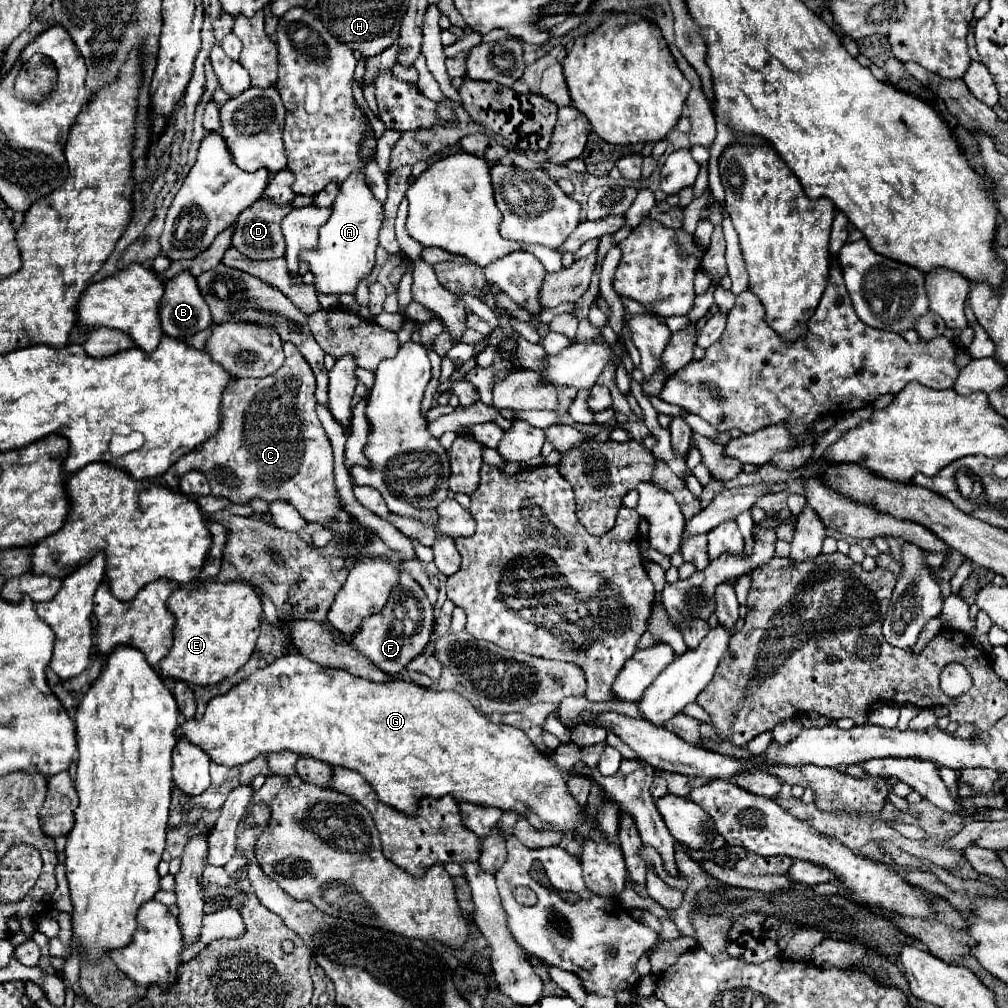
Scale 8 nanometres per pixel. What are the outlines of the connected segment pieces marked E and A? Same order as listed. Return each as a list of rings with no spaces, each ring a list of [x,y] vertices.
[[[203,581],[195,589],[177,587],[167,599],[167,609],[175,617],[175,627],[173,647],[157,665],[157,673],[163,679],[211,687],[235,675],[249,661],[259,637],[263,613],[259,591],[253,585]]]
[[[351,175],[339,189],[337,199],[331,205],[331,215],[329,219],[319,227],[319,241],[313,253],[309,251],[301,251],[299,259],[305,261],[309,265],[309,271],[313,273],[315,281],[315,291],[317,293],[325,293],[325,295],[353,295],[357,291],[357,285],[361,279],[369,277],[373,267],[375,267],[375,249],[379,245],[379,229],[383,223],[383,205],[373,197],[373,193],[369,191],[365,179],[361,179],[361,175]]]

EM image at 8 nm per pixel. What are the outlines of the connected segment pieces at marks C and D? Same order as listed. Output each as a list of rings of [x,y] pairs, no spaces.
[[[285,343],[285,363],[275,371],[275,375],[261,379],[235,379],[225,387],[221,397],[219,431],[201,443],[201,447],[183,455],[173,467],[169,467],[169,471],[165,471],[163,479],[175,489],[185,473],[201,471],[211,485],[213,497],[223,497],[241,505],[249,505],[253,499],[263,499],[267,503],[287,501],[307,523],[319,523],[323,527],[335,525],[335,515],[341,505],[335,497],[333,453],[327,433],[315,413],[315,403],[313,371],[297,347],[293,343]]]
[[[259,199],[253,207],[247,207],[237,219],[237,231],[233,235],[233,247],[245,257],[263,261],[279,259],[285,255],[285,237],[281,233],[281,219],[291,211],[291,205],[273,207]]]

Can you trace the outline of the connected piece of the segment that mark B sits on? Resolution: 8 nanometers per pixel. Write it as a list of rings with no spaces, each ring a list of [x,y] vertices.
[[[185,271],[165,281],[165,293],[159,303],[159,321],[167,337],[189,339],[213,325],[211,311],[203,301],[197,281]]]

